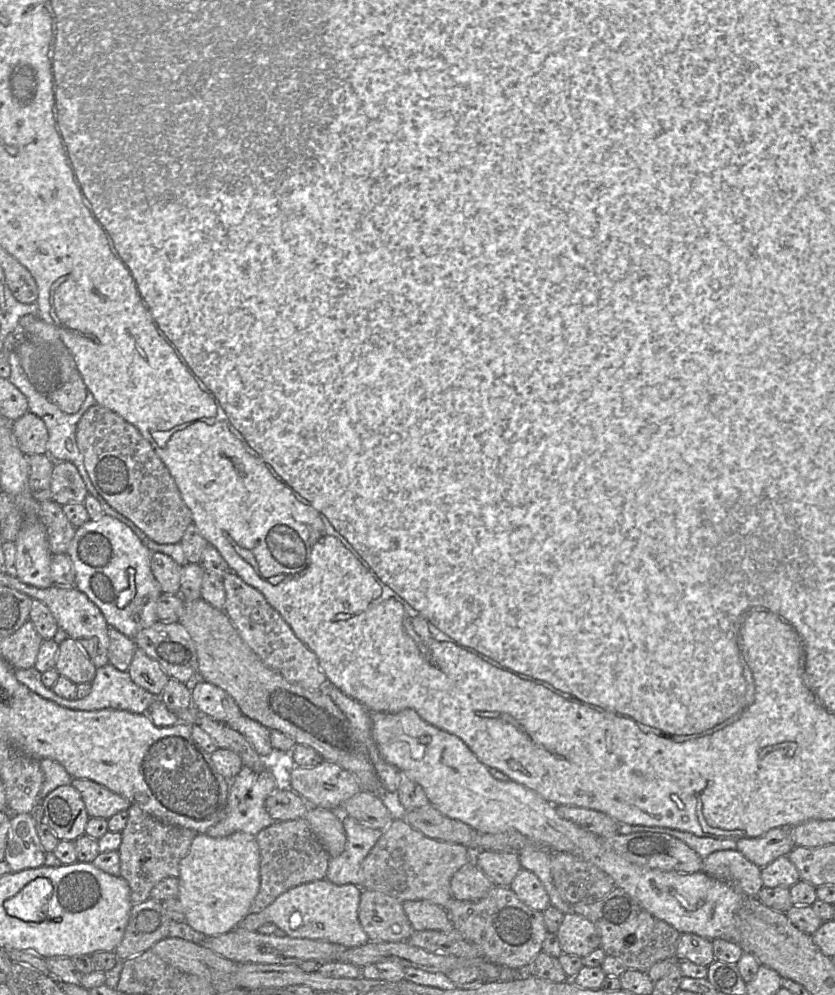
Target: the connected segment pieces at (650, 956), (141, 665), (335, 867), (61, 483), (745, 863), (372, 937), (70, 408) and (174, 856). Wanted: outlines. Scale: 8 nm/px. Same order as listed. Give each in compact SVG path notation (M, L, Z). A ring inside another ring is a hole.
M620 887L592 903L577 903L572 911L588 918L599 931L600 948L620 960L627 969L647 972L654 964L676 955L681 933L668 923L654 917Z
M137 649L129 665L128 673L132 681L148 692L160 696L170 679L160 664Z
M340 815L346 832L346 844L343 852L330 858L325 878L336 885L354 884L363 886L362 862L369 854L384 830L370 828L349 815Z
M68 461L54 463L50 489L51 499L61 506L83 504L89 494L76 466Z
M736 849L711 853L703 859L701 871L715 879L732 884L745 897L757 897L763 888L761 868Z
M362 889L358 919L370 941L407 941L413 931L402 902L378 890Z
M75 369L67 382L46 397L64 413L74 414L78 412L86 396L86 385L78 369Z
M137 805L129 807L128 820L121 831L121 844L117 851L121 862L120 876L129 884L133 905L147 900L153 887L164 878L178 877L179 863L188 854L197 834L188 828L166 824Z

